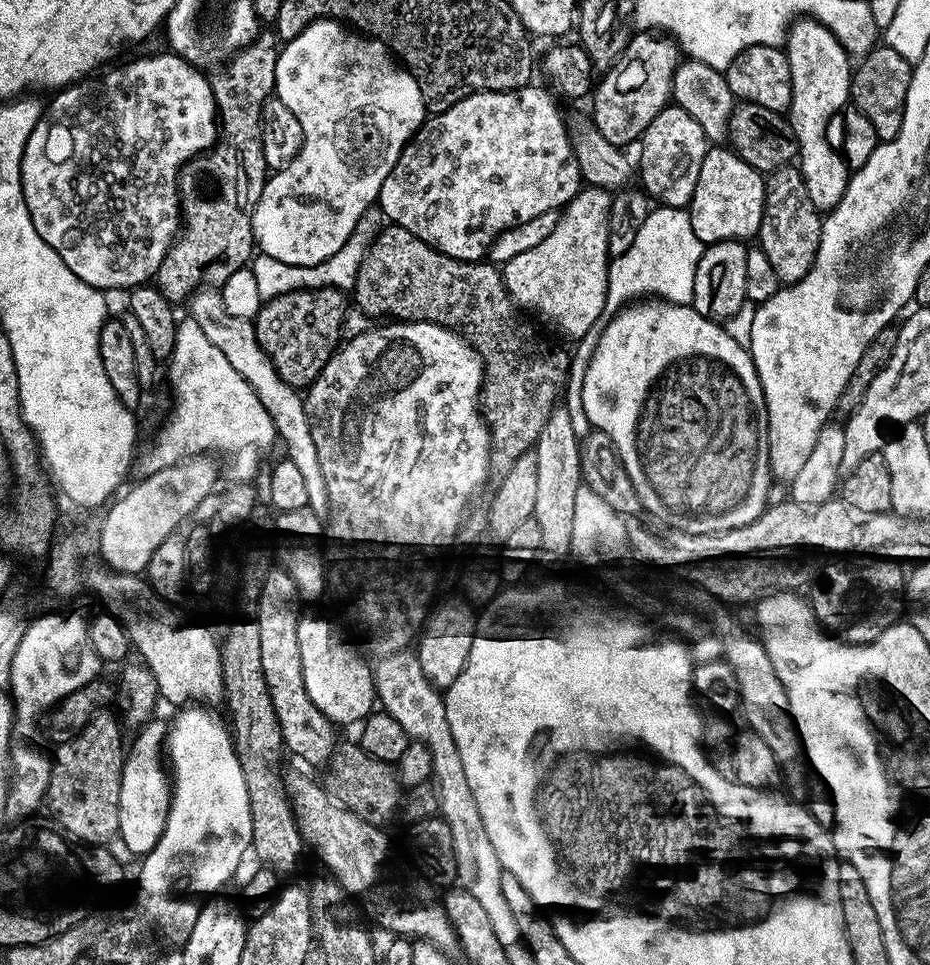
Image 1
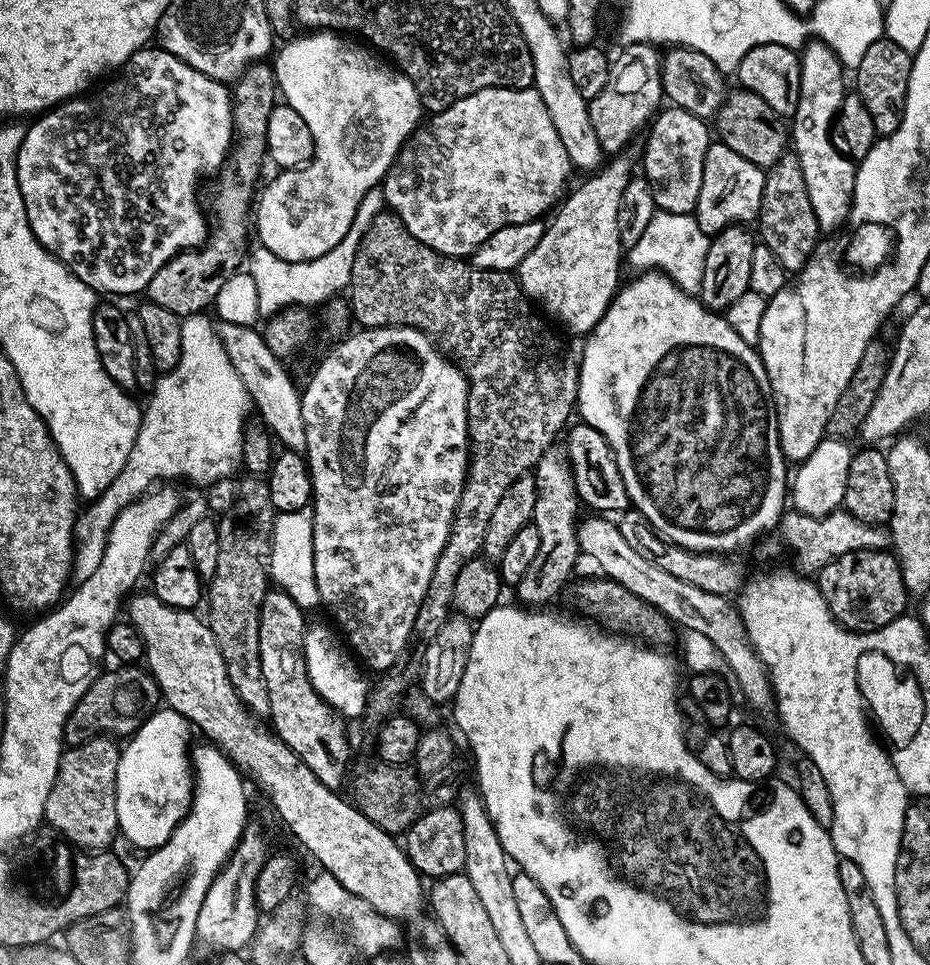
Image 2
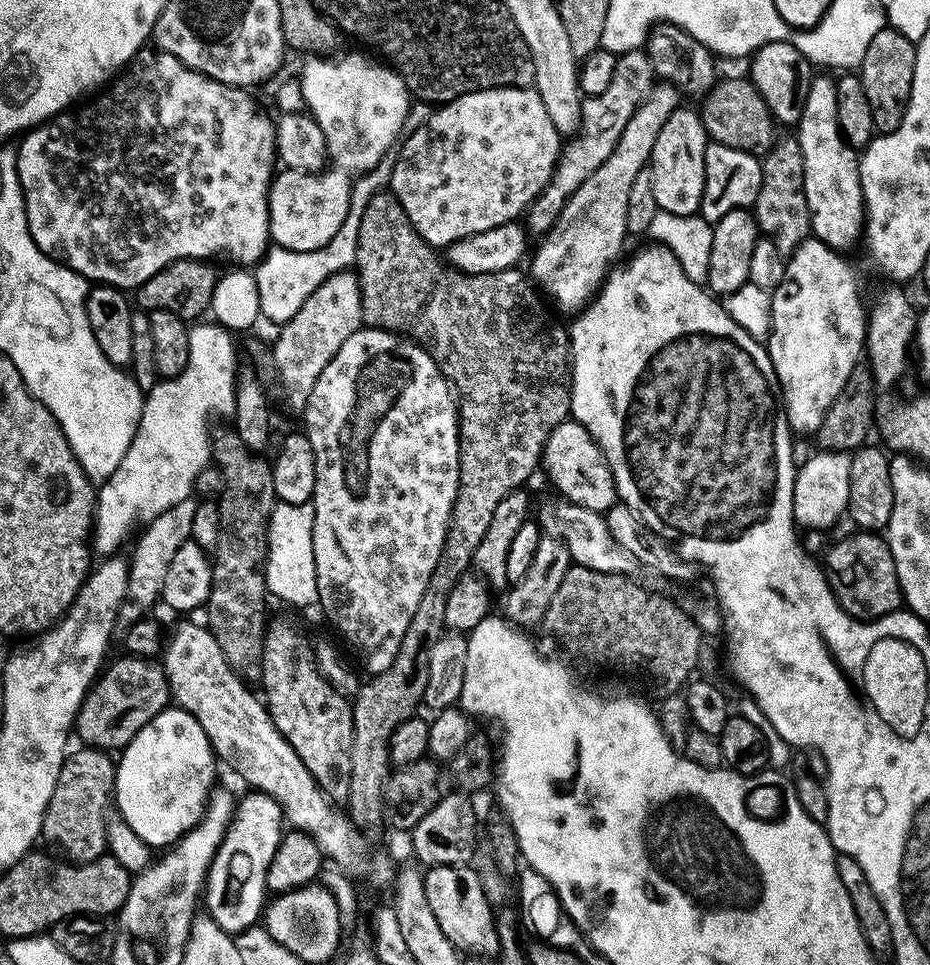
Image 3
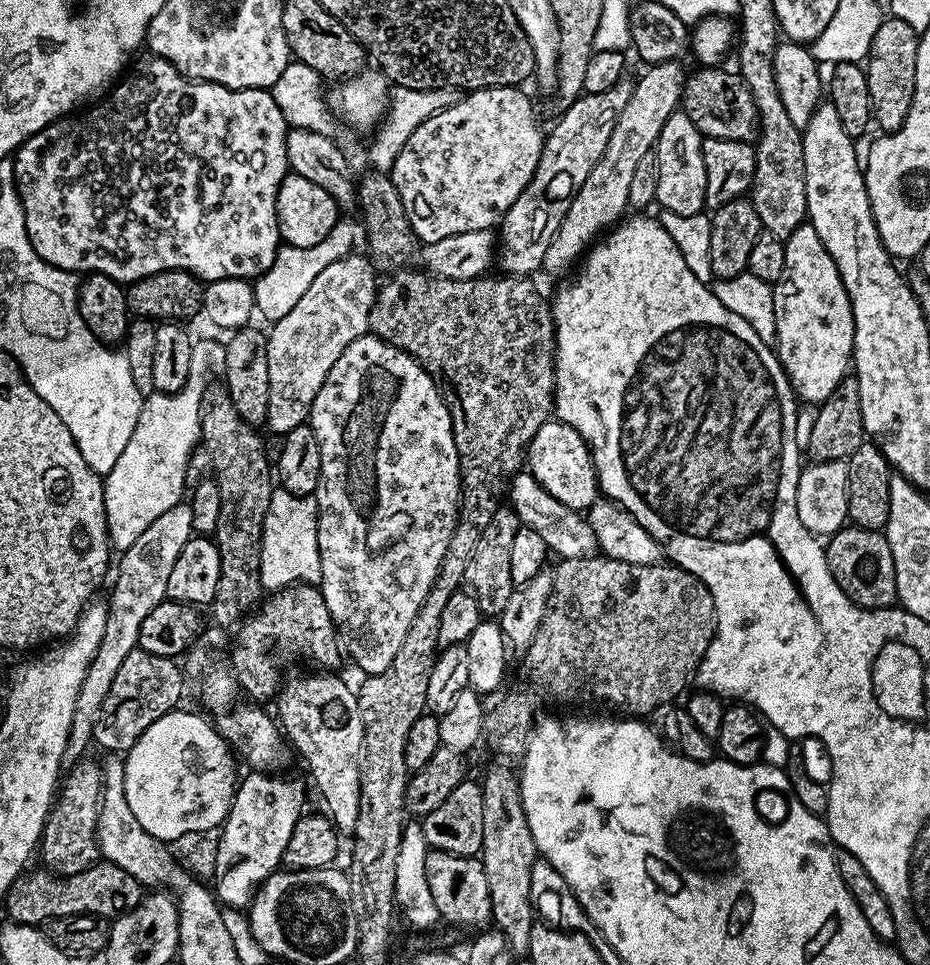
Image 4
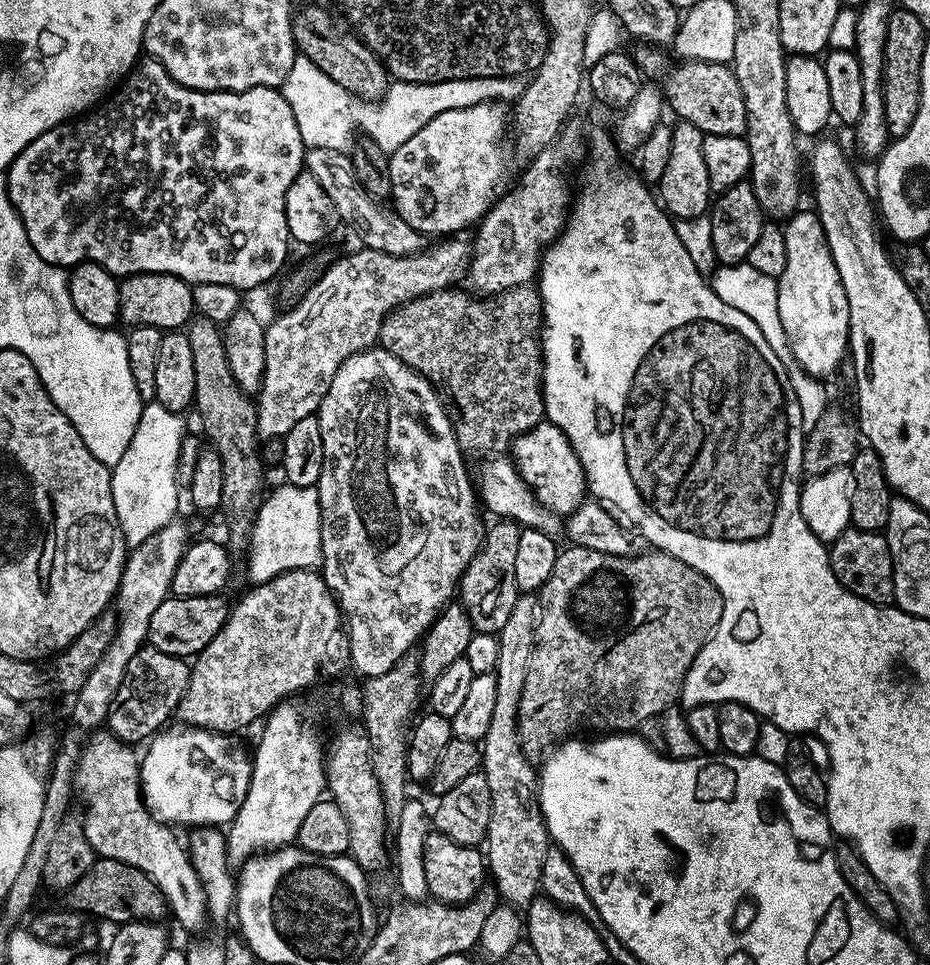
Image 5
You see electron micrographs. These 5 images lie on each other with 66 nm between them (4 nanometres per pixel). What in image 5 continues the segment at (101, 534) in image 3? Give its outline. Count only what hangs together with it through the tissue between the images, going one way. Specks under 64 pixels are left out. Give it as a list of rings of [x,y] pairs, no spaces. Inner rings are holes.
[[[155,402],[145,403],[134,430],[134,438],[130,438],[130,446],[126,446],[126,454],[111,465],[116,522],[129,549],[142,546],[150,534],[177,519],[176,507],[180,504],[180,496],[182,500],[182,489],[176,484],[176,467],[182,438],[186,435],[184,419],[181,413],[166,410],[166,406]]]

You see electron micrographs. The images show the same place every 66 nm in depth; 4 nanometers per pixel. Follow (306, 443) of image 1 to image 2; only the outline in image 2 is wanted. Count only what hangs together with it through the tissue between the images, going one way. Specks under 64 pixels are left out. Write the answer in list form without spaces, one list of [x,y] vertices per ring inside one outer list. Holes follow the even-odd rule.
[[[221,323],[218,331],[222,346],[226,346],[226,354],[238,370],[238,378],[242,378],[242,386],[246,386],[251,407],[260,414],[259,419],[265,428],[272,433],[277,441],[284,443],[285,449],[303,453],[306,446],[306,430],[302,418],[301,389],[296,388],[292,376],[287,372],[285,361],[280,360],[266,346],[264,333],[259,327],[247,324],[246,326],[234,326]]]

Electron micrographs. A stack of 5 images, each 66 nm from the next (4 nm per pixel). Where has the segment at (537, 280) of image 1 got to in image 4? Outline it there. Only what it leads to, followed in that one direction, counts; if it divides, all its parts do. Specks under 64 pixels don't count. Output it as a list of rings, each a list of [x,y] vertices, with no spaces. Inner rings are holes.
[[[680,60],[651,65],[644,70],[646,72],[640,80],[635,81],[630,100],[616,119],[614,131],[610,134],[610,142],[607,143],[602,158],[591,170],[590,176],[582,184],[582,189],[575,195],[558,234],[546,250],[546,258],[543,259],[545,273],[562,273],[587,251],[603,228],[606,230],[613,227],[625,215],[624,210],[627,211],[629,207],[630,183],[637,163],[646,152],[655,147],[666,119],[681,107],[686,79],[686,71],[684,72],[682,65]]]

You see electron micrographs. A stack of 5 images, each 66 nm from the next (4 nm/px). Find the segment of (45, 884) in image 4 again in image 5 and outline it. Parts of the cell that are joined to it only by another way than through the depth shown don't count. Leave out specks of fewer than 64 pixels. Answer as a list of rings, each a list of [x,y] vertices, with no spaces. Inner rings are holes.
[[[97,858],[94,862],[94,866],[90,866],[90,870],[86,870],[86,874],[82,874],[82,878],[78,878],[78,882],[74,882],[74,886],[70,889],[70,897],[71,896],[71,907],[75,909],[75,911],[83,912],[89,917],[97,916],[100,920],[109,920],[112,926],[130,924],[137,920],[156,922],[161,919],[160,915],[162,915],[163,912],[165,915],[166,912],[164,895],[160,893],[155,882],[146,874],[142,874],[142,870],[138,870],[126,862],[118,862],[117,860]]]

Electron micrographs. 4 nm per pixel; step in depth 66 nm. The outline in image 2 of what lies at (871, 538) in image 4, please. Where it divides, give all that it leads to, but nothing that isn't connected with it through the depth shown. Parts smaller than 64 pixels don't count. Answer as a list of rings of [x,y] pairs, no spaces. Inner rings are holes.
[[[858,550],[842,554],[820,569],[818,583],[832,617],[851,632],[872,632],[897,620],[899,616],[905,615],[907,608],[904,607],[910,599],[900,562],[888,550]]]

